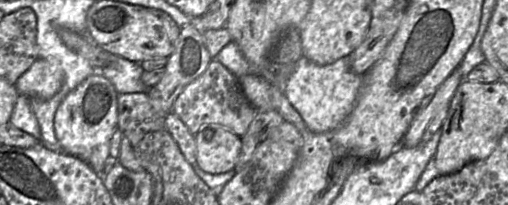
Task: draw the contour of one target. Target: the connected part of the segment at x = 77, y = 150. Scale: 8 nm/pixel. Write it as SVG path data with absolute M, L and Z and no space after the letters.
M93 74L69 92L54 116L54 130L61 150L86 161L96 172L103 175L112 160L110 141L117 130L118 93L102 74Z

